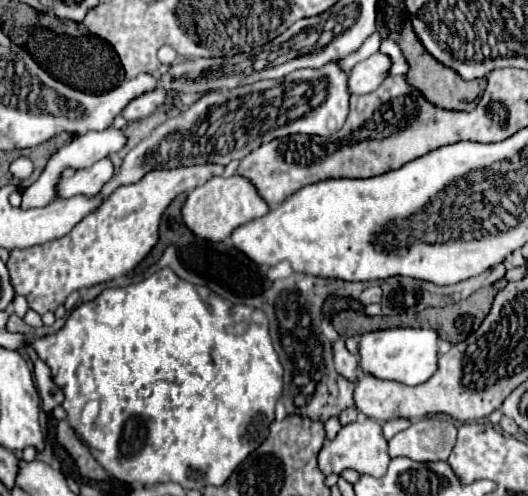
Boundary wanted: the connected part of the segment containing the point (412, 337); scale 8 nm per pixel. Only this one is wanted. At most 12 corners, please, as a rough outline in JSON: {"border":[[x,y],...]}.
{"border":[[433,329],[361,335],[365,373],[421,385],[437,371]]}

